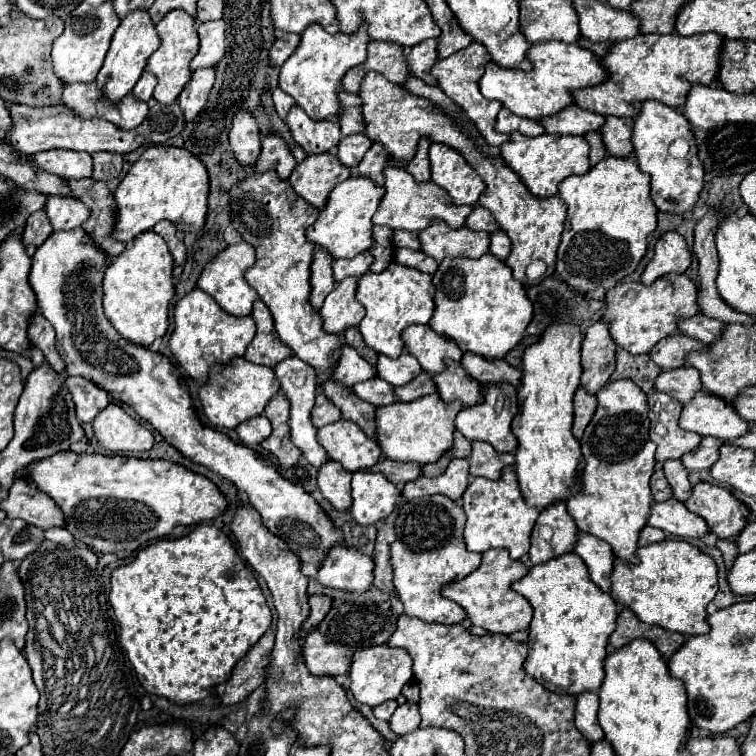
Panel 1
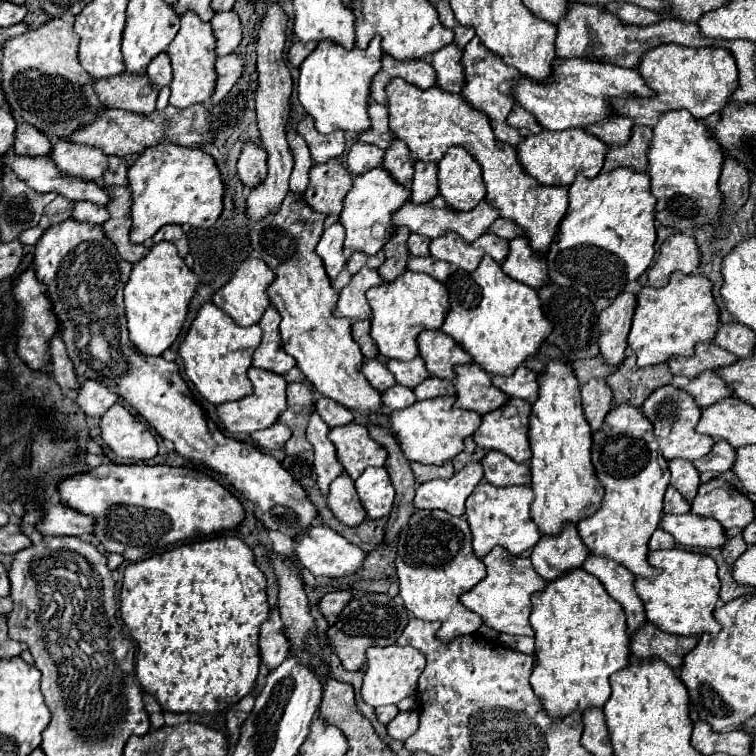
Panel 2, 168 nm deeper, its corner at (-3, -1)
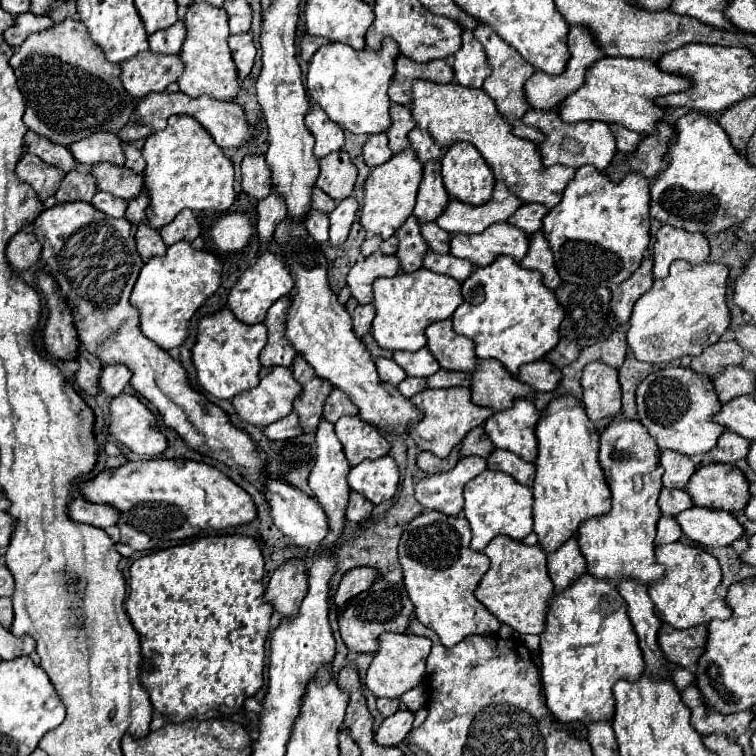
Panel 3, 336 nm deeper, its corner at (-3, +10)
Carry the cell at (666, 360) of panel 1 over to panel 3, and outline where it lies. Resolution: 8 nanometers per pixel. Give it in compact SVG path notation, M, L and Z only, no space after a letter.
M717 341L715 345L709 345L701 355L691 357L691 369L695 373L713 377L719 373L725 365L741 365L743 351L737 341Z

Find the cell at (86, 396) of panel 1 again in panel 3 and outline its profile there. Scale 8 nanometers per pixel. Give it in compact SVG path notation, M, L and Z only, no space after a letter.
M109 365L103 367L99 373L99 389L107 395L107 397L115 397L123 391L123 387L129 383L129 369L125 369L125 365Z

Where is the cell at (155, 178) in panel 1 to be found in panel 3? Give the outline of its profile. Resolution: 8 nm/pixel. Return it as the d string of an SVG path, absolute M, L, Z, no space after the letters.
M187 115L169 117L163 131L157 131L145 139L141 153L147 163L143 177L147 195L151 199L149 207L145 209L145 217L153 229L161 229L173 221L181 209L227 211L233 205L233 163L195 119Z

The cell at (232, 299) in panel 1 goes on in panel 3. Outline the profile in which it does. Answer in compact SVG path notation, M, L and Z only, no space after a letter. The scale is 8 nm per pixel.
M263 251L255 265L251 265L249 269L245 269L241 273L241 277L237 279L237 283L229 289L229 297L227 297L227 307L237 315L237 319L241 319L243 323L259 323L265 319L267 309L273 305L273 301L277 301L279 297L289 295L293 287L293 277L289 273L289 269L285 267L285 263L275 257L269 251Z

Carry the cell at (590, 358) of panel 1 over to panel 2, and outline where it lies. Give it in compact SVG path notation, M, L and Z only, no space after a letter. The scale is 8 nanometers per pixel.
M621 292L609 308L599 314L599 348L601 356L617 366L625 358L627 348L627 334L631 330L631 320L635 314L637 298L635 292Z

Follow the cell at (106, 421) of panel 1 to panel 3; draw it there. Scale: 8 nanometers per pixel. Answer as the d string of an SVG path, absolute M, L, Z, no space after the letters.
M121 393L113 397L109 433L143 457L157 457L167 449L165 435L157 429L155 415L135 397Z

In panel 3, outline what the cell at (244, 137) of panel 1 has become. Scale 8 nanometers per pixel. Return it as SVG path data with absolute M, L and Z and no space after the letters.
M245 155L241 163L241 185L253 199L263 199L271 191L271 171L263 155Z

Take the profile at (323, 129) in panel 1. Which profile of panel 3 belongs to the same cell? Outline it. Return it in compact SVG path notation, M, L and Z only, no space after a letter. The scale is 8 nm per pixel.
M313 109L305 117L307 129L315 137L315 157L321 159L333 151L339 151L343 147L343 129L329 121L329 117L323 113L323 109Z

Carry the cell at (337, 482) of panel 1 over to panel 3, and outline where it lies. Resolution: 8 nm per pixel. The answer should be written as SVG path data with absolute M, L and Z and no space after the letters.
M351 491L349 493L349 505L345 511L345 519L351 523L363 523L365 519L371 517L375 505L369 505L369 501L365 501L365 497L361 497L361 493Z

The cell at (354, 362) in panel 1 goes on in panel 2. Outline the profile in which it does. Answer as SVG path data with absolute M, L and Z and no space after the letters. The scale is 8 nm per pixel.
M367 360L363 364L363 374L371 382L371 386L377 388L379 392L385 392L385 390L389 390L391 386L397 384L395 376L379 360Z

